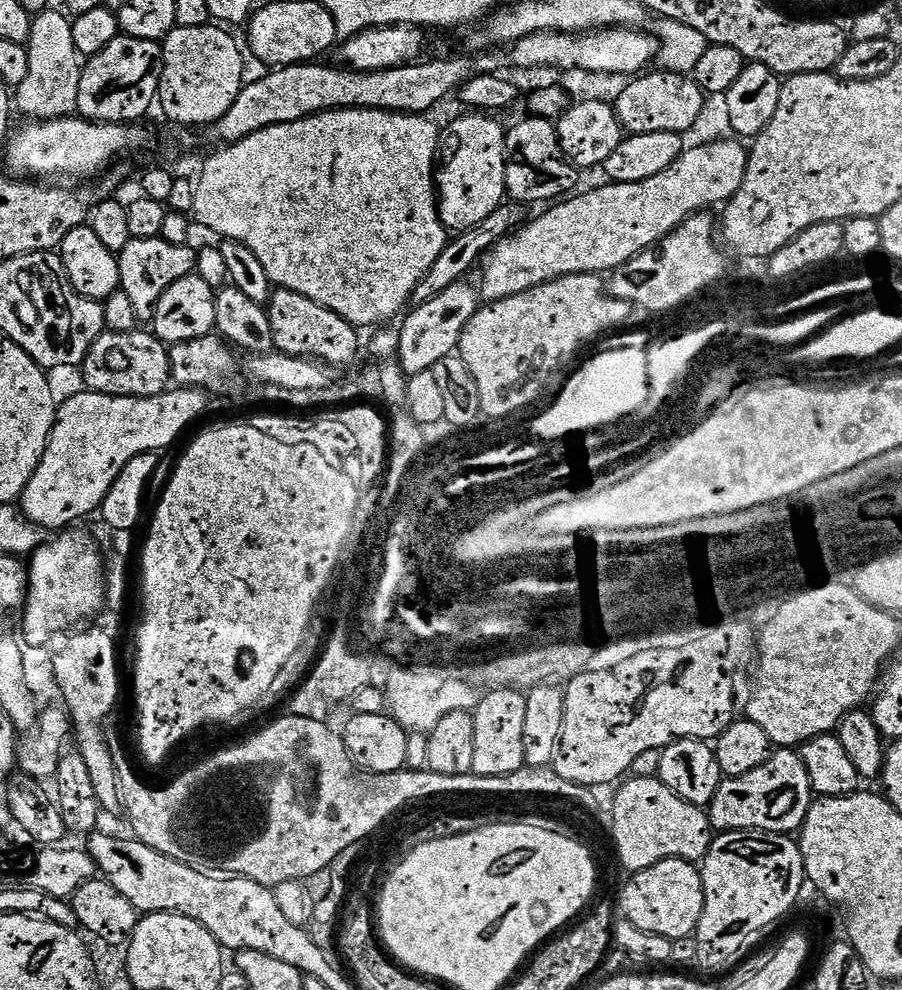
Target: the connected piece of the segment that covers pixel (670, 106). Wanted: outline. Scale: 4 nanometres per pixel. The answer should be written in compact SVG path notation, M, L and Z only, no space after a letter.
M663 70L657 72L654 76L641 75L635 81L636 92L628 92L620 101L615 101L616 117L620 119L621 128L633 136L659 132L691 133L700 116L704 114L704 89L687 75Z

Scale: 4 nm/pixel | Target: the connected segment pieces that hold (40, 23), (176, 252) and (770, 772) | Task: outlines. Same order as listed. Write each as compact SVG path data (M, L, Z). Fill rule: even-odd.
M48 14L35 17L32 26L32 39L27 45L30 54L30 74L26 82L15 89L14 100L33 121L63 120L77 111L78 86L82 71L82 57L74 46L72 25L66 19L51 20Z
M163 238L131 239L124 251L119 253L120 287L134 302L134 310L141 321L151 321L156 315L156 307L170 286L182 278L193 275L198 268L198 252L188 244L171 244Z
M778 750L769 757L767 763L747 772L744 776L734 776L721 779L720 788L714 794L712 803L707 805L706 817L717 833L743 832L779 832L781 834L796 834L804 827L808 814L814 807L814 789L808 767L804 765L803 755L796 750Z

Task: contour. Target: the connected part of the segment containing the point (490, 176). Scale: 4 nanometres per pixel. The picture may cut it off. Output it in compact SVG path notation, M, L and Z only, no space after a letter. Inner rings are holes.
M464 114L448 128L434 184L438 189L440 221L453 233L467 234L483 225L506 200L508 142L506 128L488 114Z

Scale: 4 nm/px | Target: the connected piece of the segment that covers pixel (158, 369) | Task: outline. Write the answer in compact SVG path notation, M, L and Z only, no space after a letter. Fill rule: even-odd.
M137 330L131 334L108 334L99 341L100 357L88 355L82 365L84 380L93 392L100 392L103 396L139 396L141 398L159 398L169 391L173 383L172 360L169 349L155 335L143 336L143 331Z

